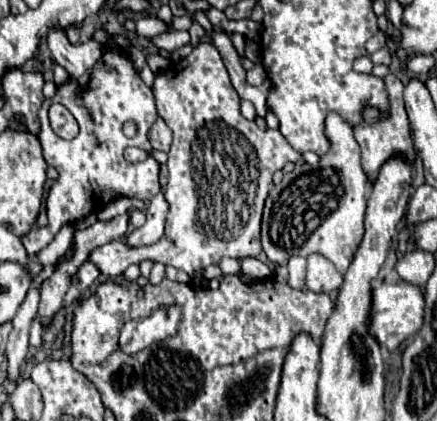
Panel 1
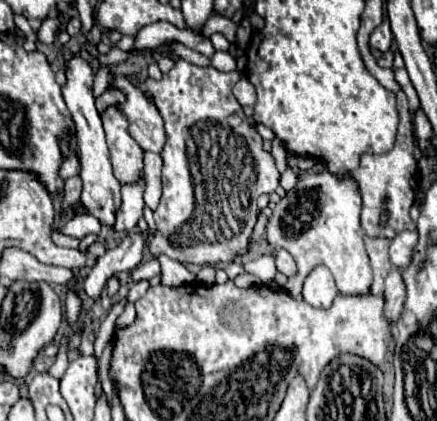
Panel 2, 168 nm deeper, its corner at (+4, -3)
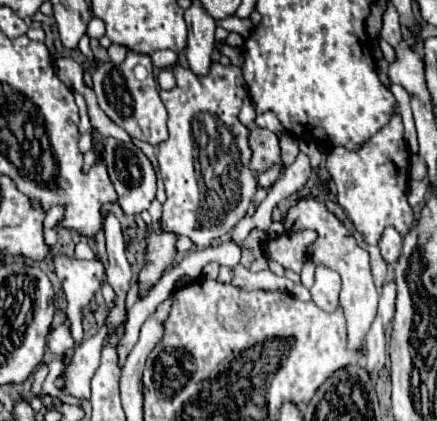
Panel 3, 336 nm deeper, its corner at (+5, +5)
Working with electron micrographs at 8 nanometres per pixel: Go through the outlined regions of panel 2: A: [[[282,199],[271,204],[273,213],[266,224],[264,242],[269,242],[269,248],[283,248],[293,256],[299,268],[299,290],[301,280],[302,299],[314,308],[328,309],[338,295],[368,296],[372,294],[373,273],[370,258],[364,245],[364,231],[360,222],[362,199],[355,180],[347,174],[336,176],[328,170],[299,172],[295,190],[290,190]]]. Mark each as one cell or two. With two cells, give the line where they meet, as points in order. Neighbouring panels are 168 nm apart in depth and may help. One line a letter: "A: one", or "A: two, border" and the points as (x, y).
A: two, border (305, 278), (310, 271), (321, 264), (332, 275), (335, 287), (340, 294)

